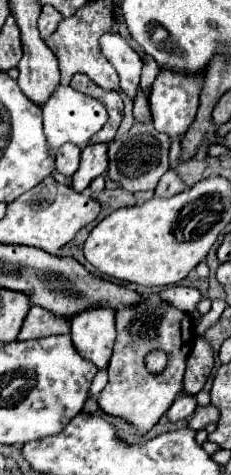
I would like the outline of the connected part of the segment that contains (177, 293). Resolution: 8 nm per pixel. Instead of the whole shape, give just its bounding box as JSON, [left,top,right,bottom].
[161,286,203,314]

